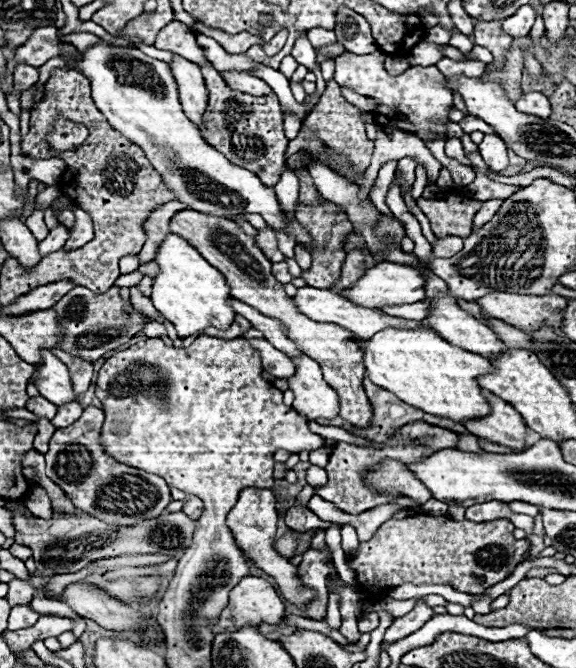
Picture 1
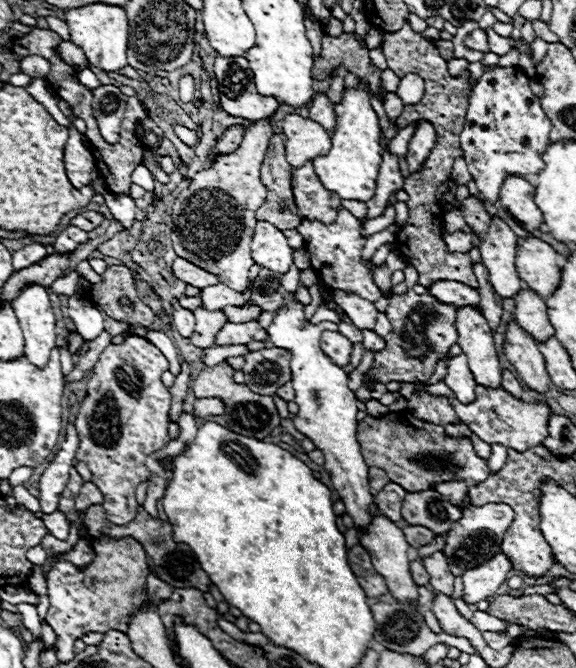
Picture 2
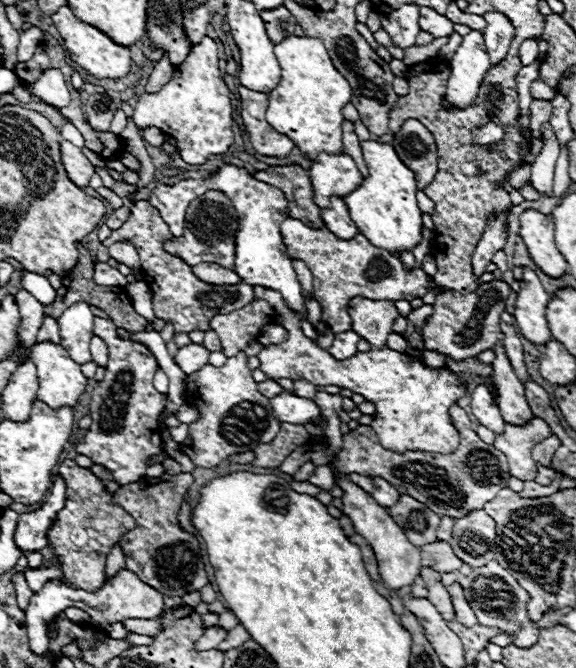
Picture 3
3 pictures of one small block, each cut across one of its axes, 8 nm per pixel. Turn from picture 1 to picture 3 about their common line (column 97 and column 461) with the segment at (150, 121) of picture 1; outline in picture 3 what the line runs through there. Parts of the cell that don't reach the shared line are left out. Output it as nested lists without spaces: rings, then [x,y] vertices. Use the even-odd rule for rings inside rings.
[[[472,30],[464,36],[460,48],[450,60],[452,76],[448,80],[446,102],[454,106],[468,106],[478,92],[482,76],[490,68],[482,32]]]

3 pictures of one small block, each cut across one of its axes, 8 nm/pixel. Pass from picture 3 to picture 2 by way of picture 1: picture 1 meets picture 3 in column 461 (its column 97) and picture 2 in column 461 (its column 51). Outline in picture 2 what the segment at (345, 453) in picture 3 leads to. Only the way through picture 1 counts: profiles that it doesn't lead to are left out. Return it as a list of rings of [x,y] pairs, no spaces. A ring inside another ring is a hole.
[[[410,412],[386,414],[380,418],[366,416],[358,422],[358,438],[364,462],[368,466],[380,466],[392,482],[404,486],[408,492],[432,488],[434,482],[442,480],[482,482],[488,476],[486,462],[472,452],[468,438],[446,438],[444,426],[422,422]]]

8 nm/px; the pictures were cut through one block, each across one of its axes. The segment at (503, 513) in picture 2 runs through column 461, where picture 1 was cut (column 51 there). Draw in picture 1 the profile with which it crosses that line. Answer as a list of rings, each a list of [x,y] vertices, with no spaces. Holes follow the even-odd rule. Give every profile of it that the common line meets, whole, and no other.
[[[54,512],[50,520],[38,518],[36,522],[30,522],[22,514],[14,514],[14,526],[14,540],[22,546],[32,548],[34,552],[36,576],[54,576],[78,572],[94,560],[114,558],[122,554],[180,554],[188,546],[192,546],[192,534],[198,526],[198,520],[188,518],[184,512],[164,512],[160,514],[160,518],[136,526],[116,526],[102,522],[86,512],[72,516]]]

